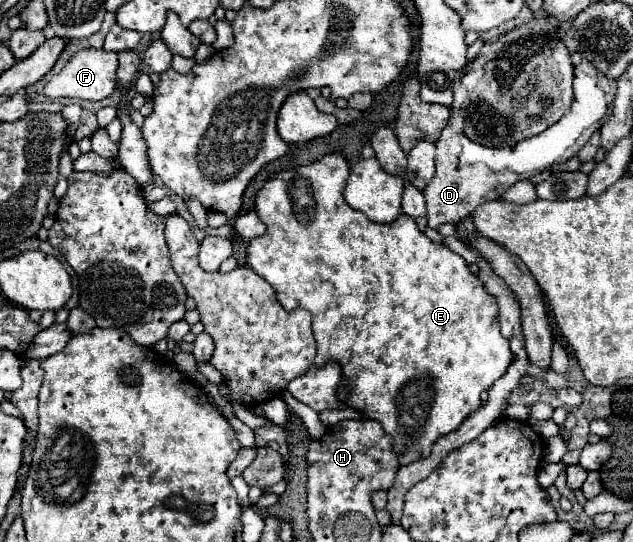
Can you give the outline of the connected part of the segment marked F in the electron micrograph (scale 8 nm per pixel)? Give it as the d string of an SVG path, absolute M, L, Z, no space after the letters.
M84 48L78 50L68 64L62 68L60 74L56 74L46 86L44 94L52 100L56 98L82 98L82 100L104 100L116 90L116 68L118 68L118 54L96 50L96 48Z

